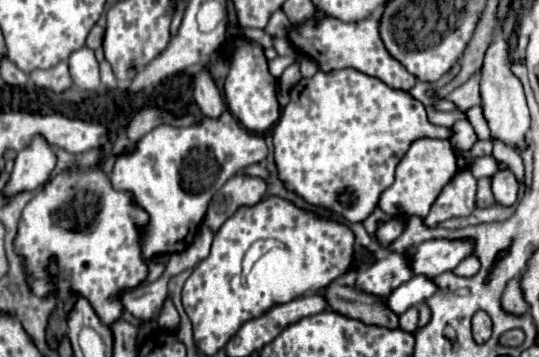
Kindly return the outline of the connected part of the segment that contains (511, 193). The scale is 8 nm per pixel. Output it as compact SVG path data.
M498 169L492 177L490 177L490 187L494 193L496 203L510 207L516 203L518 199L518 181L512 175L510 169Z

